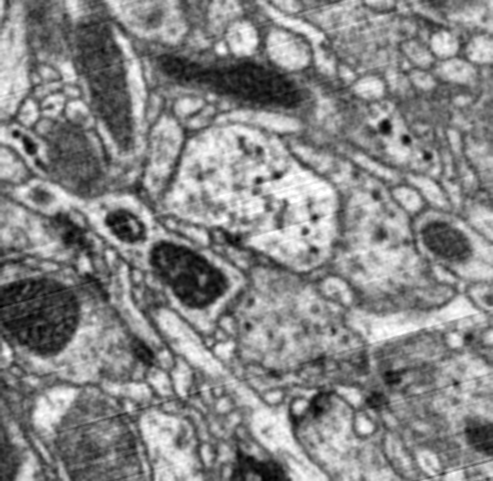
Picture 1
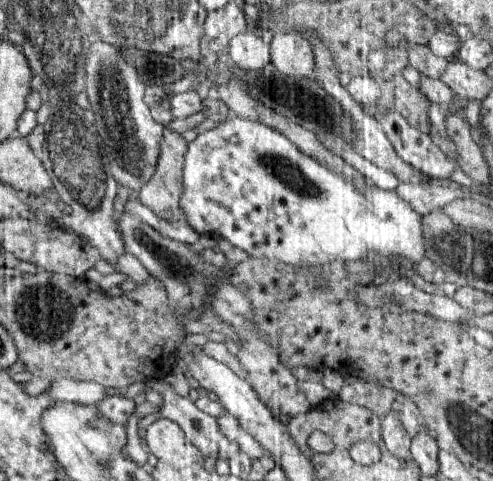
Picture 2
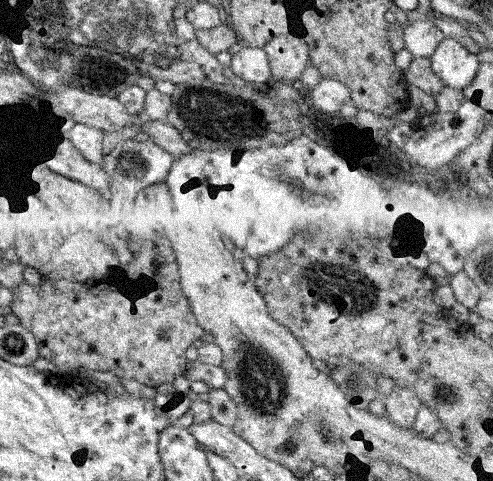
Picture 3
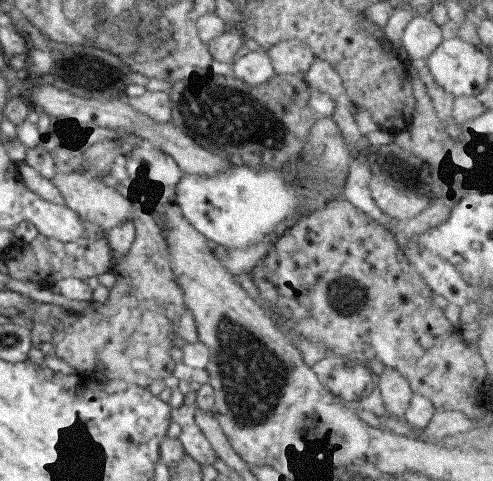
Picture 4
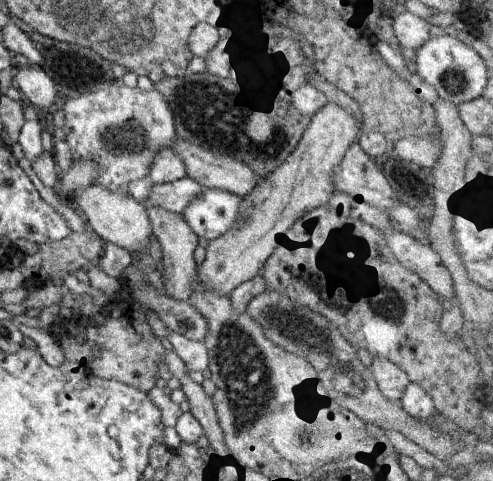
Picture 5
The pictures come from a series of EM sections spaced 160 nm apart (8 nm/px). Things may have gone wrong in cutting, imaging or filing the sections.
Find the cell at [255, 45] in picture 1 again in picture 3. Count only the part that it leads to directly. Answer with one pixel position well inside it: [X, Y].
[252, 65]

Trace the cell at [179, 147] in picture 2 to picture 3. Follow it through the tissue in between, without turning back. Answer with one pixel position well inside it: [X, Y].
[289, 412]

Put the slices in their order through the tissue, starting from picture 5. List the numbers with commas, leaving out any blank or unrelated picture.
5, 4, 3, 2, 1

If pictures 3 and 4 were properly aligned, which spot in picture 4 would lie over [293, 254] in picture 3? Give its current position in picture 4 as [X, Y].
[285, 254]

